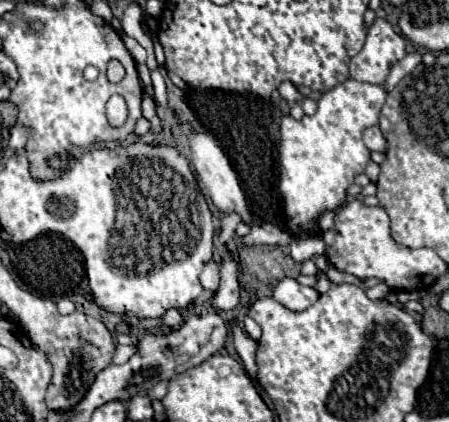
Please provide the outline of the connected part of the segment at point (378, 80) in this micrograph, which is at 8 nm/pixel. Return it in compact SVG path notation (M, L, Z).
M376 17L366 33L366 43L362 51L350 61L350 77L356 81L382 85L388 77L390 67L404 55L404 39L386 19Z

